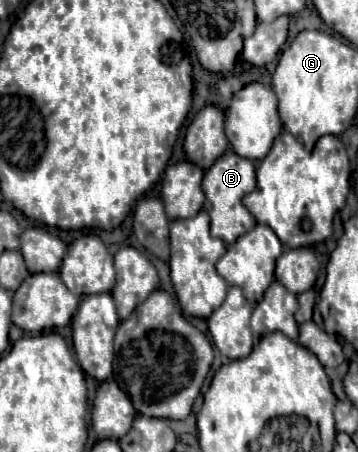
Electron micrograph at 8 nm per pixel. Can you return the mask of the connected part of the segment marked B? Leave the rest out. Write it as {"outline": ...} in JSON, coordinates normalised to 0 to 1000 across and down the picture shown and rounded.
{"outline":[[[631,332],[570,385],[564,420],[575,434],[575,469],[587,473],[587,513],[592,522],[626,531],[631,540],[654,540],[665,522],[682,513],[698,513],[715,500],[715,487],[676,451],[676,438],[715,416],[715,385],[709,385],[709,358],[676,345],[659,345],[659,336]]]}

